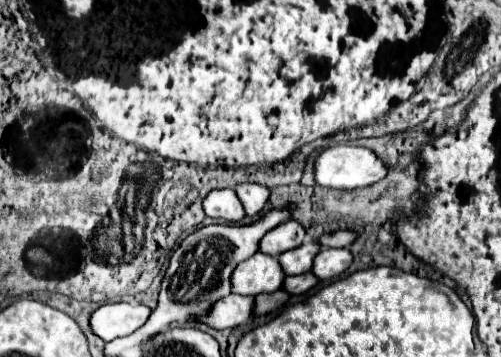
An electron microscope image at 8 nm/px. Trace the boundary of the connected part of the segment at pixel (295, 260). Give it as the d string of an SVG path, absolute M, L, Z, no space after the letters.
M312 239L310 243L304 243L296 249L282 253L278 259L280 259L280 263L284 263L286 275L300 275L300 273L308 273L312 269L314 257L318 255L320 249L322 249L322 245L316 239Z

